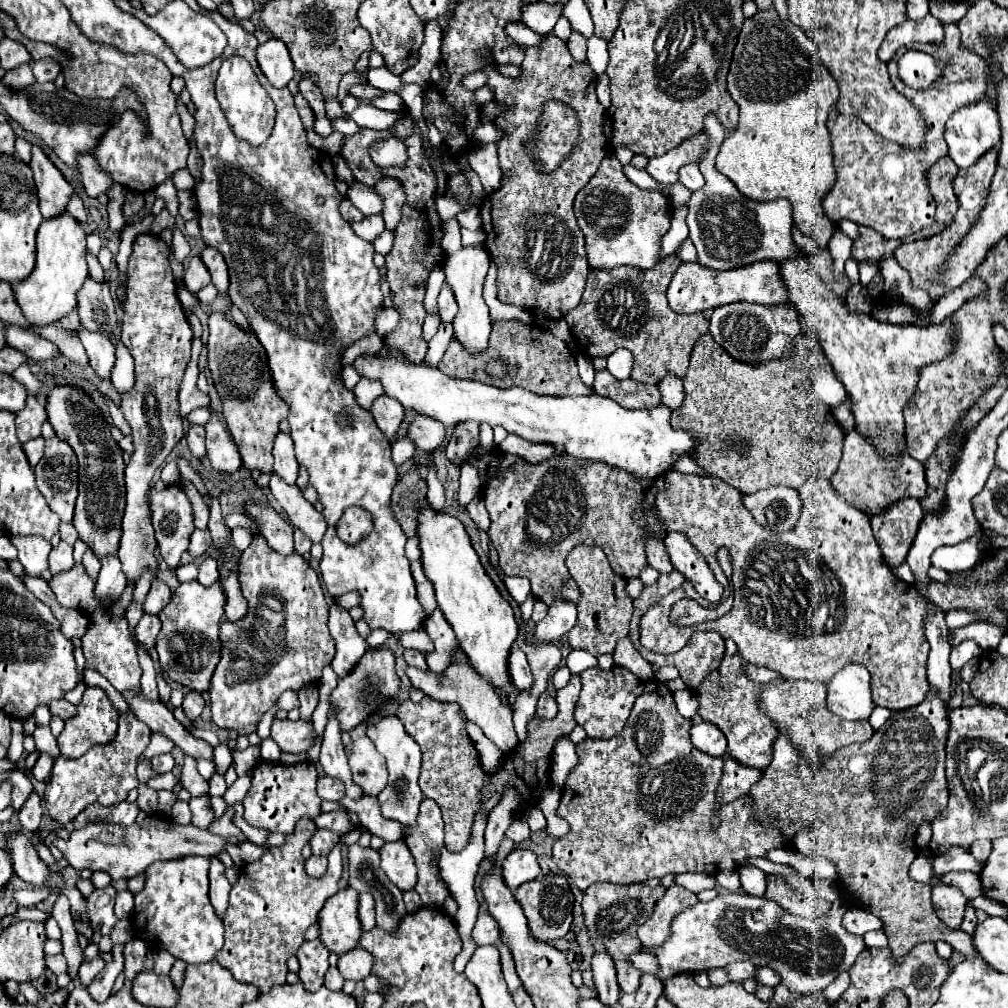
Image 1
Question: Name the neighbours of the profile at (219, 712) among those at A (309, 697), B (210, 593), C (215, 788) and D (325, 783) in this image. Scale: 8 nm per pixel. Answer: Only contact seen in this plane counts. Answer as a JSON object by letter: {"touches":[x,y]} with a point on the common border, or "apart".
{"A":{"touches":[307,685]},"B":{"touches":[219,656]},"C":"apart","D":"apart"}

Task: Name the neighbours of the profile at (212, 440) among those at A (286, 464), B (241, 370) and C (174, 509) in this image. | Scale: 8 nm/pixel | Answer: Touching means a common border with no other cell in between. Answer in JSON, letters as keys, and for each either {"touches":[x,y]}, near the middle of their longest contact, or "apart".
{"A":"apart","B":{"touches":[232,439]},"C":"apart"}

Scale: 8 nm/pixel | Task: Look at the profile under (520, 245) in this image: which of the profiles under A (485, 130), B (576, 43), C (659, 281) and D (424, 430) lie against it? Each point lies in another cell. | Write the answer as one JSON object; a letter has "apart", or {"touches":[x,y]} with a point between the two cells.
{"A":{"touches":[501,131]},"B":{"touches":[572,55]},"C":{"touches":[580,297]},"D":"apart"}

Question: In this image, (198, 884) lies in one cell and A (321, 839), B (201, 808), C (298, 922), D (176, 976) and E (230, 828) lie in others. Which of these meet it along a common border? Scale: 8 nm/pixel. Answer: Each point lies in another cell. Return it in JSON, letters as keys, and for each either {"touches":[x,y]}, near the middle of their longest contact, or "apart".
{"A":"apart","B":"apart","C":{"touches":[223,939]},"D":{"touches":[182,960]},"E":"apart"}

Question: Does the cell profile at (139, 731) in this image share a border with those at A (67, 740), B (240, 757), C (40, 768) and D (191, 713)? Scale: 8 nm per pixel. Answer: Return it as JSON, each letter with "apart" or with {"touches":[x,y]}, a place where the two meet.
{"A":{"touches":[95,744]},"B":"apart","C":{"touches":[50,769]},"D":"apart"}

